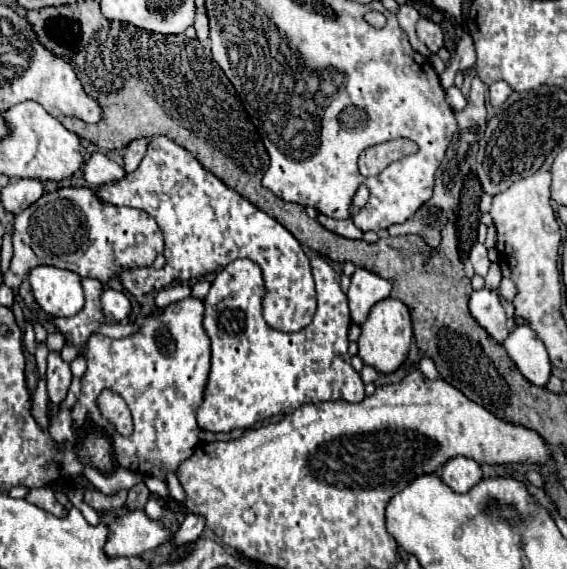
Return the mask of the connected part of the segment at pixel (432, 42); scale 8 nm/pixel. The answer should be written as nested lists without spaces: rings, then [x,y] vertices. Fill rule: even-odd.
[[[420,17],[418,25],[416,25],[416,33],[418,33],[418,39],[420,39],[432,53],[436,53],[436,51],[442,47],[442,29],[440,29],[434,21],[430,21],[430,19],[426,19],[426,17]]]

